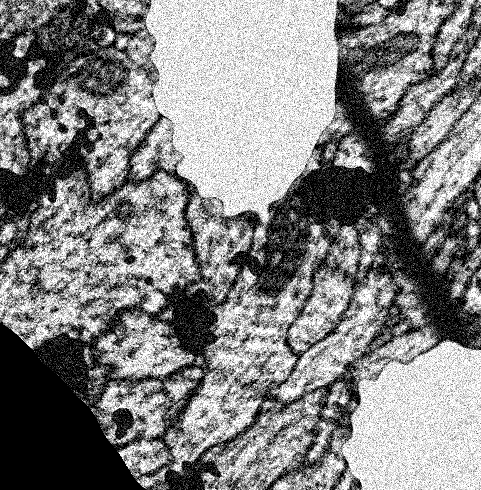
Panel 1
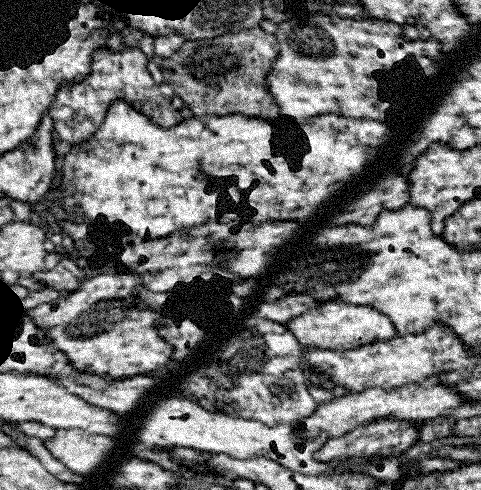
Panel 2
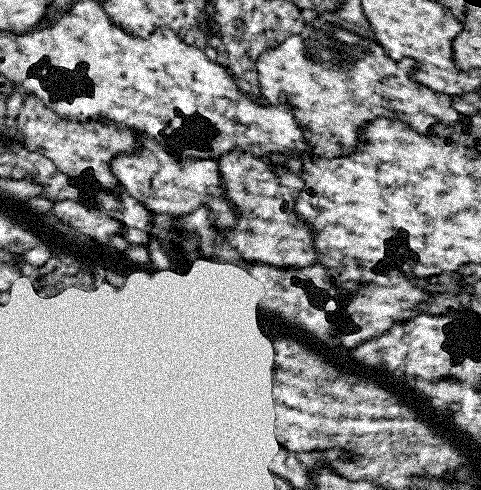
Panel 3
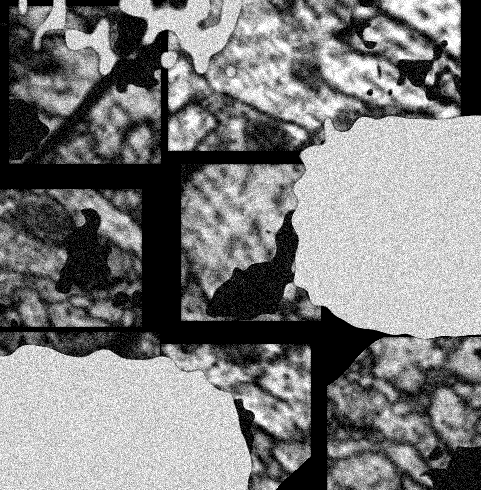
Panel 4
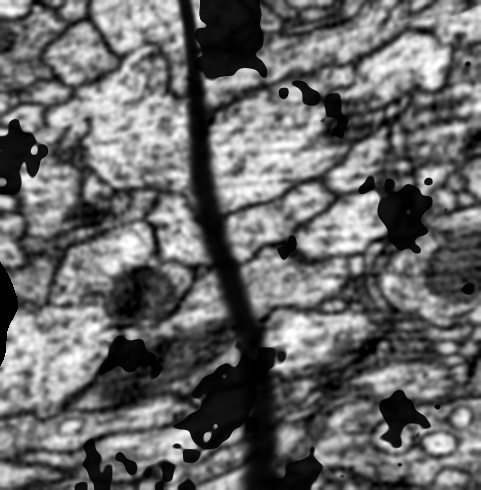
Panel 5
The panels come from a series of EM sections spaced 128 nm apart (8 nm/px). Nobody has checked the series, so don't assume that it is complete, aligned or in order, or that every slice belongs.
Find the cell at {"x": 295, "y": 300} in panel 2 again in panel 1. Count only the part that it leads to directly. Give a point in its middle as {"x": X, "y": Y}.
{"x": 344, "y": 253}

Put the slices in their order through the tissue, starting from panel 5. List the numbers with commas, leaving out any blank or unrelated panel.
5, 4, 3, 1, 2

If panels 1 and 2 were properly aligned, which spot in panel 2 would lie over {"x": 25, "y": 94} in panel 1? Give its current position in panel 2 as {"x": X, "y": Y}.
{"x": 385, "y": 10}

